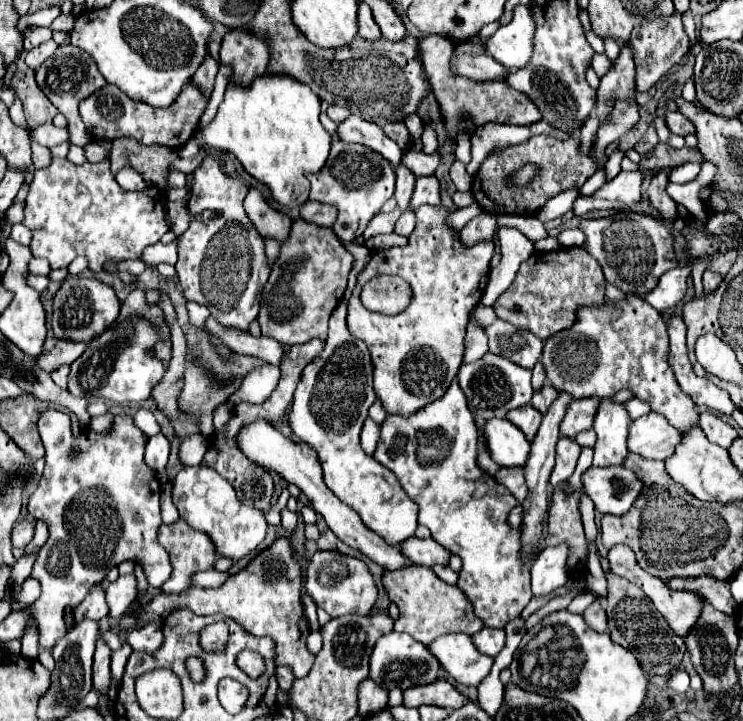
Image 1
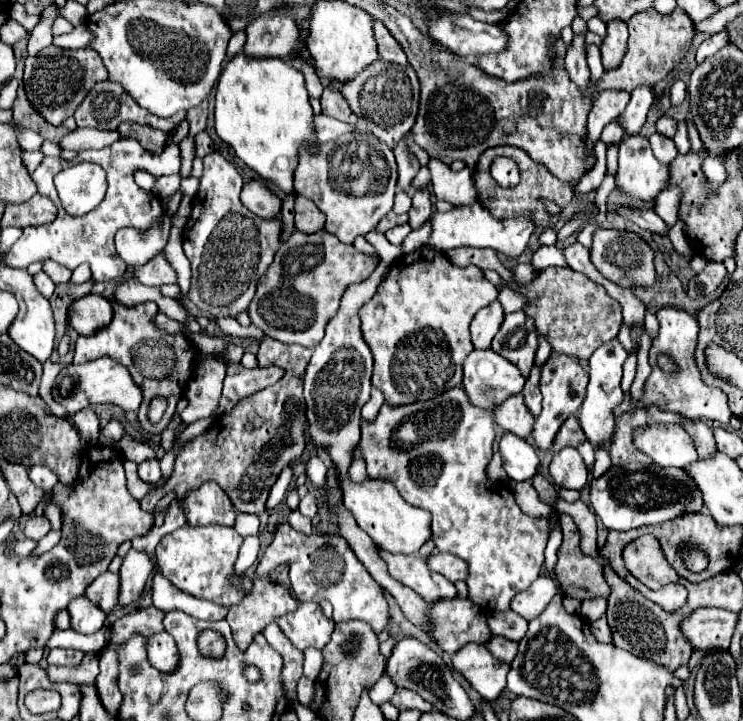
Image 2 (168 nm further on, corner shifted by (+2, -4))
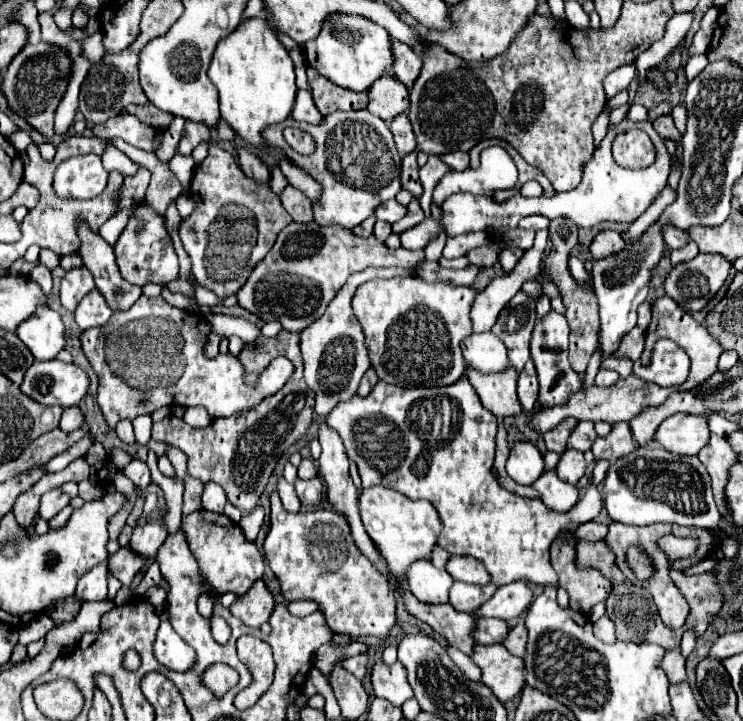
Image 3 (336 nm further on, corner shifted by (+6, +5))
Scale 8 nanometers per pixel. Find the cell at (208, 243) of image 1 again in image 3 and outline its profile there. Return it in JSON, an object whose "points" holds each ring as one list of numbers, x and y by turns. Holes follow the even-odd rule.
{"points":[[209,147,207,159,197,165,189,195,197,203,195,211,181,221,179,237,193,263,197,285,219,297,235,295,251,275,253,267,271,251,279,231,293,219,279,203,269,183,255,183,243,175,235,157,217,147]]}

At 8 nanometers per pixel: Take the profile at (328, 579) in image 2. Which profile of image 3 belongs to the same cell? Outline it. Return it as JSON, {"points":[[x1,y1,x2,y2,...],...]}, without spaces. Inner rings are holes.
{"points":[[277,491,271,493,271,527,265,539,265,557,269,561,271,571,279,581,279,591,287,601,315,601,319,611,325,615,327,625,333,633,347,633,351,637,359,635,375,635,385,637,389,629,395,625,395,597,389,589,387,577,379,575,369,559,355,547,351,539,351,529,343,515,331,509,317,509,307,513,289,513,283,509]]}

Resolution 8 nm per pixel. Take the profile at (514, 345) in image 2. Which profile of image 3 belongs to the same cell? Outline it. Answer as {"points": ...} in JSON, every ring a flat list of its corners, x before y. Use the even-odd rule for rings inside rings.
{"points":[[525,281,519,293,503,307,491,329,505,343,509,363,515,365,517,371,521,371,529,359,529,337,537,319,535,297,541,293,539,281]]}

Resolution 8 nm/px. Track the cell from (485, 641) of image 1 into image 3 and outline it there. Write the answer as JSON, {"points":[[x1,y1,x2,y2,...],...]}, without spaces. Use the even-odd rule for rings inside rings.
{"points":[[519,621,507,635,507,639,503,641,503,645,517,657,523,657,525,645,527,645,527,627,523,621]]}

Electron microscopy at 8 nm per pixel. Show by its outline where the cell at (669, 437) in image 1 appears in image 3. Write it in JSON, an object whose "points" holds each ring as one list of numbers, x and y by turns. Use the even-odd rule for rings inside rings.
{"points":[[671,415,665,419,657,433,655,439,673,453,679,455,697,455,709,439,709,415]]}

